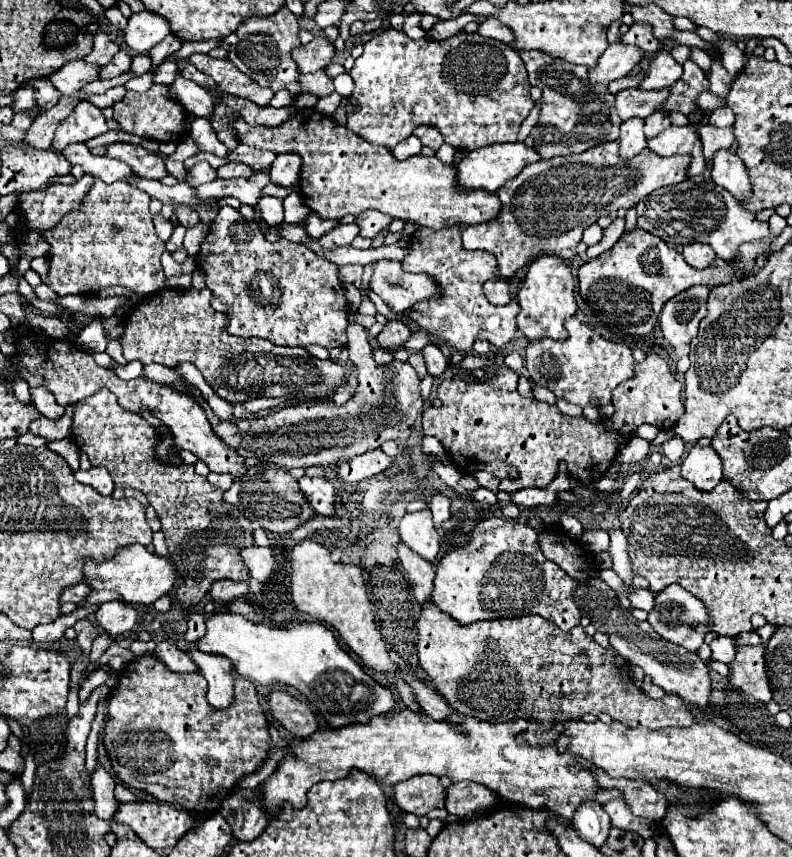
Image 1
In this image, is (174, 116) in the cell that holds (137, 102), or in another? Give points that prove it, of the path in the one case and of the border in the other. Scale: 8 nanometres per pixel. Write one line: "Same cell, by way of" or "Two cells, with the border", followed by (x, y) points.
Same cell, by way of (151, 126)

